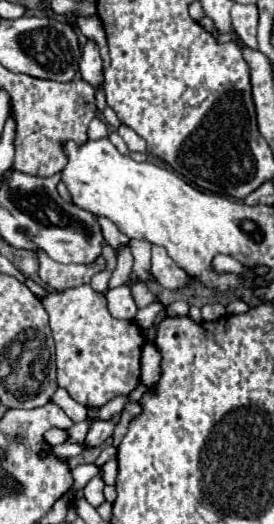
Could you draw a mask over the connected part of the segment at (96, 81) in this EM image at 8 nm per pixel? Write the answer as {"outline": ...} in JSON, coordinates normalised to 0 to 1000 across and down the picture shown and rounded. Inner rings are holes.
{"outline":[[[318,76],[310,92],[303,92],[303,115],[288,122],[296,130],[296,145],[310,156],[325,156],[332,164],[361,168],[361,160],[376,156],[376,115],[361,107],[361,88],[339,76]]]}

